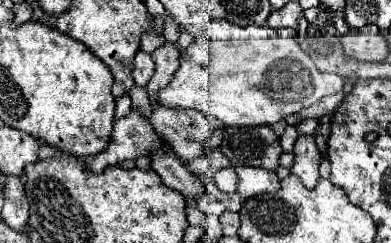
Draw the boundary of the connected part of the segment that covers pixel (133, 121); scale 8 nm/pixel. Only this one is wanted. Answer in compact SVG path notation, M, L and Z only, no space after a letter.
M134 108L130 116L116 120L110 144L100 154L88 156L84 162L90 170L100 172L106 166L114 166L122 160L134 160L138 156L148 156L160 148L160 138L152 130L152 126L142 118L142 114Z

